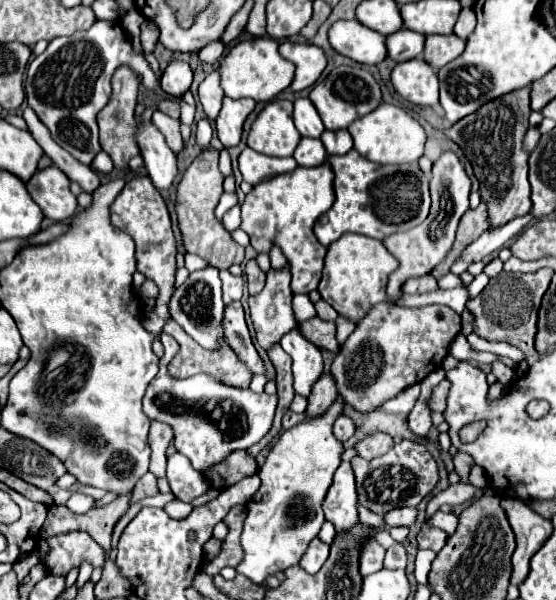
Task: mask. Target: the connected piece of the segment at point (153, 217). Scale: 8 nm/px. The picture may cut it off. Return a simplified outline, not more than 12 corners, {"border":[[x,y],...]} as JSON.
{"border":[[148,176],[110,206],[134,240],[138,272],[160,288],[146,330],[160,334],[174,292],[176,238]]}

